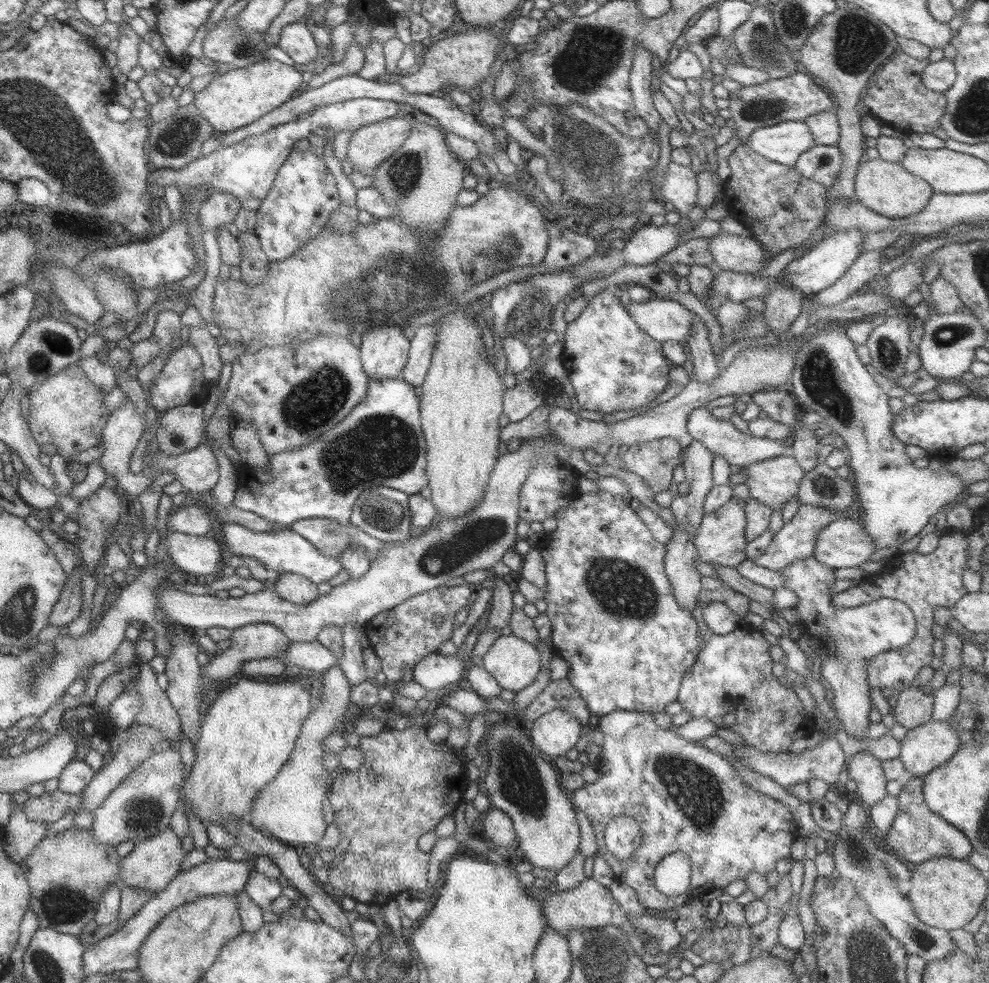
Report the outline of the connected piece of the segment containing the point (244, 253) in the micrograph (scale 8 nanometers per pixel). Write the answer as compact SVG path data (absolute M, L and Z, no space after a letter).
M240 233L236 237L241 250L239 261L240 279L247 285L257 285L269 269L269 260L260 248L260 242L253 233Z

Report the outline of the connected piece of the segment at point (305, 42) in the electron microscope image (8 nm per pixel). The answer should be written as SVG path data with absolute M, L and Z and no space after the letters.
M295 22L282 28L276 46L289 56L293 63L303 64L303 62L317 59L316 43L313 41L307 26Z

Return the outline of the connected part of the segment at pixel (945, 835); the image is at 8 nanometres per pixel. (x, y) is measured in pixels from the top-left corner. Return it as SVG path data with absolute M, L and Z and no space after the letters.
M904 777L902 779L902 788L896 795L897 813L887 829L887 833L878 837L880 847L888 853L893 854L904 864L917 865L929 859L939 857L955 857L955 859L964 859L972 851L972 846L965 838L965 835L955 826L933 814L921 797L922 777Z

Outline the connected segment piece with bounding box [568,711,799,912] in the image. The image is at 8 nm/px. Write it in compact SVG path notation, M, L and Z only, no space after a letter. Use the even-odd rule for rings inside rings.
M613 711L599 717L595 728L603 734L596 762L599 778L570 792L569 800L575 810L583 812L589 820L597 845L596 854L608 864L615 880L634 890L641 906L662 912L668 902L679 904L682 900L722 889L733 880L744 880L749 872L765 875L774 870L777 860L789 856L790 846L799 834L791 812L779 801L761 795L742 783L729 761L721 755L707 750L699 741L687 742L673 730L657 727L651 713ZM619 815L634 818L641 837L639 846L625 860L615 859L601 843L605 825ZM677 851L683 852L690 860L690 881L680 898L669 899L663 890L655 888L654 870L659 859Z

